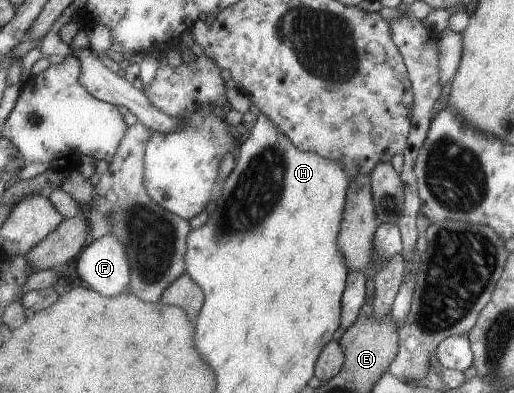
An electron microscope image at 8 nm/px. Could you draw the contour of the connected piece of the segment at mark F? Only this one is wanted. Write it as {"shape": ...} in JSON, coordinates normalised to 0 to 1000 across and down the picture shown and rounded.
{"shape":[[[218,593],[163,626],[146,677],[158,712],[204,756],[245,743],[255,712],[247,636]]]}

